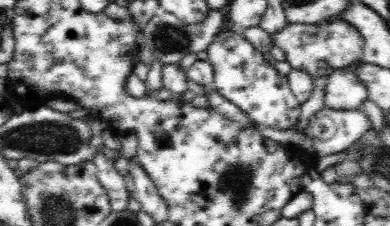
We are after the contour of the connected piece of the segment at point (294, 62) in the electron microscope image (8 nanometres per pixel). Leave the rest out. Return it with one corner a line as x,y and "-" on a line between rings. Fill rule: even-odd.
333,19
329,23
321,25
293,25
289,23
283,31
271,35
273,45
281,47
285,51
287,63
293,67
293,71
307,73
313,81
319,77
329,77
335,69
345,69
355,61
361,61
363,57
363,37
359,35
357,27
347,25
343,19

